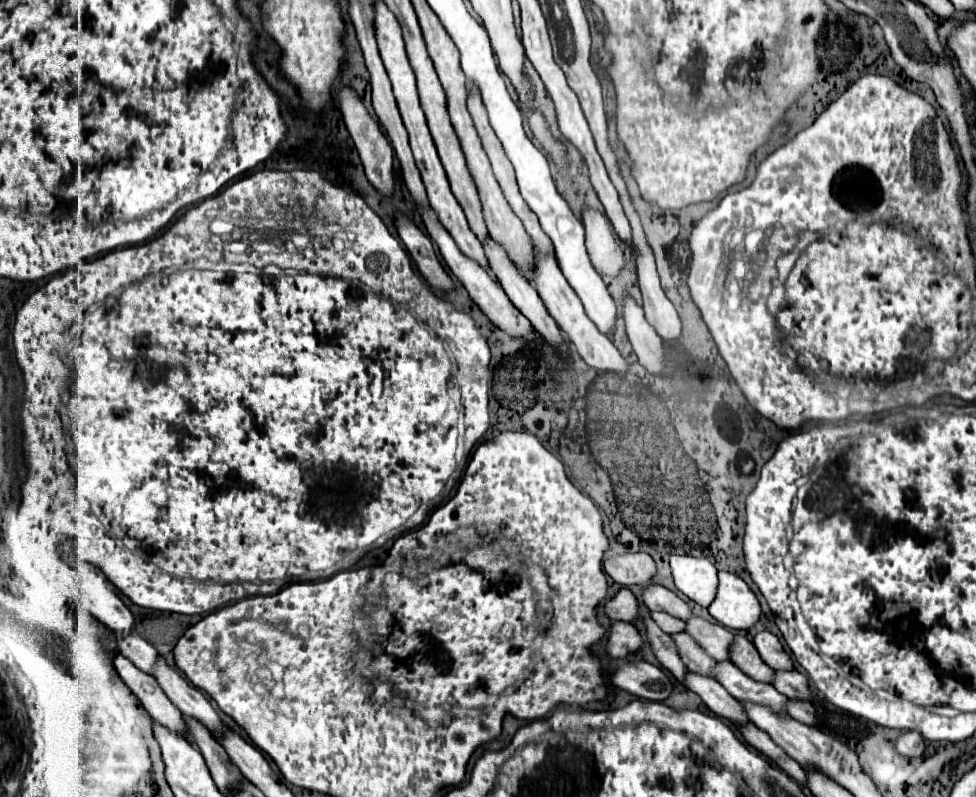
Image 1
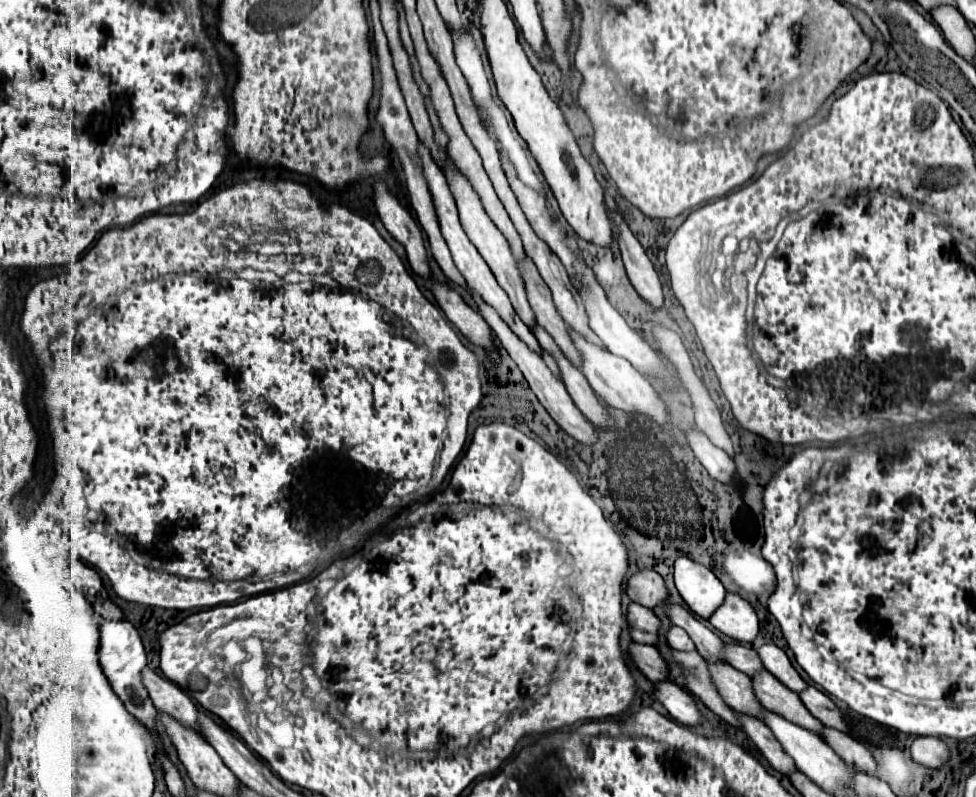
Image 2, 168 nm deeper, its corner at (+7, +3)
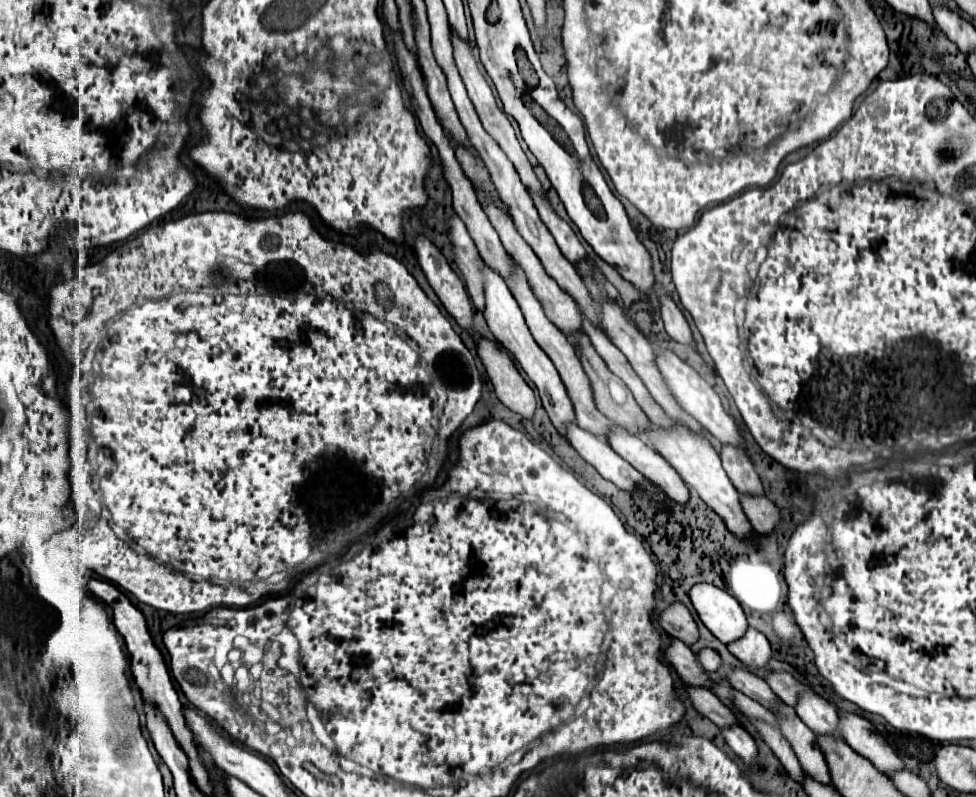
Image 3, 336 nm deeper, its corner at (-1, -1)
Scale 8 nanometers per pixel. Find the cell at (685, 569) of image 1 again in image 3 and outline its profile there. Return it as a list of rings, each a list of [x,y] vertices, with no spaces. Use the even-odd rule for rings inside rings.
[[[698,581],[690,589],[692,605],[700,617],[700,621],[718,637],[722,643],[730,643],[744,635],[748,621],[742,605],[724,589]]]

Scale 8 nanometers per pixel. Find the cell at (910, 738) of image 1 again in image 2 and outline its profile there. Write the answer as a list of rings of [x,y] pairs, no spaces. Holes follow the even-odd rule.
[[[918,737],[912,743],[912,759],[928,769],[940,769],[950,759],[950,747],[938,737]]]

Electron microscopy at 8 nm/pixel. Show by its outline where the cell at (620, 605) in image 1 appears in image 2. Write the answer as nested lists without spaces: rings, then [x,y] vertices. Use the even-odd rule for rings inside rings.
[[[630,603],[628,607],[628,623],[630,623],[630,631],[632,631],[632,639],[636,643],[644,643],[644,645],[658,645],[658,637],[660,637],[660,619],[654,615],[654,611],[638,605],[638,603]]]

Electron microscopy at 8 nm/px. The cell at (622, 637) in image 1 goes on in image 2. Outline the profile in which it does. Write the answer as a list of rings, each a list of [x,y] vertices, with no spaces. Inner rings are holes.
[[[632,643],[630,645],[630,655],[632,655],[632,661],[638,665],[638,669],[652,683],[656,683],[656,681],[670,681],[670,677],[668,677],[668,663],[664,661],[664,657],[658,653],[656,647]]]

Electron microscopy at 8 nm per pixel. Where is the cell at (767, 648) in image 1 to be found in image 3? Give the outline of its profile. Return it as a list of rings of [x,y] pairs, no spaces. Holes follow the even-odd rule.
[[[802,683],[802,689],[798,693],[798,703],[796,703],[796,713],[798,717],[814,731],[814,733],[830,733],[840,737],[838,733],[838,715],[836,707],[822,699],[812,687]]]

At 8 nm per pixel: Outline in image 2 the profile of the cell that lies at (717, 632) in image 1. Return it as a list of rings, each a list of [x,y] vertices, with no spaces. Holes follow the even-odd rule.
[[[724,645],[724,655],[726,655],[726,661],[736,667],[738,671],[746,673],[748,677],[756,677],[764,665],[762,665],[762,659],[758,657],[758,653],[754,653],[752,647],[744,647],[744,645]]]

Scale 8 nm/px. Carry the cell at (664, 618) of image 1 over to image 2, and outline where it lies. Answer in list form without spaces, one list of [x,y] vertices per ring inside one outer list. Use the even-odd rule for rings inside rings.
[[[672,627],[672,629],[666,633],[666,639],[668,639],[670,647],[676,649],[676,651],[694,651],[694,649],[696,649],[694,643],[690,641],[690,637],[688,637],[688,633],[686,633],[684,629]]]

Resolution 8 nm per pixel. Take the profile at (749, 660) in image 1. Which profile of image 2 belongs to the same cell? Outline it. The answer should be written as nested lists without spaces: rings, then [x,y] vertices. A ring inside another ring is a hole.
[[[762,671],[758,679],[752,681],[760,703],[768,711],[778,713],[786,721],[792,721],[794,725],[810,729],[812,733],[822,737],[822,723],[816,717],[812,717],[812,713],[802,705],[800,697],[796,693],[790,693],[790,689],[786,689],[772,673]]]

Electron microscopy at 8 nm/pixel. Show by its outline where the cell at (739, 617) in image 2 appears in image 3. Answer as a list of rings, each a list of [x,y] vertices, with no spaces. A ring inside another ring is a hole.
[[[748,627],[744,637],[740,637],[738,641],[732,641],[728,645],[730,653],[736,655],[740,659],[742,665],[746,667],[764,667],[768,663],[768,659],[772,657],[772,649],[768,639],[756,631],[754,627]]]

